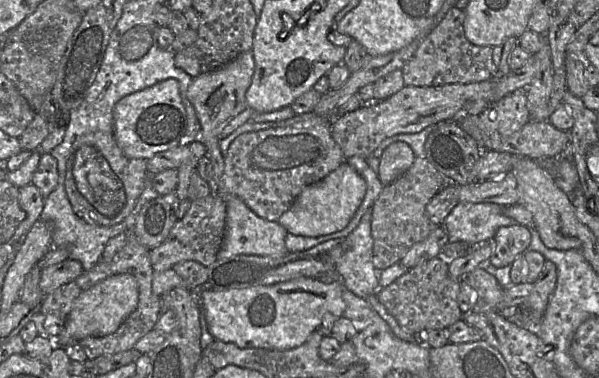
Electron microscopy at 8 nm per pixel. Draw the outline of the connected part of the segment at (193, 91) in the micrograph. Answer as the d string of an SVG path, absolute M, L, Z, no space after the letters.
M252 49L240 53L235 59L212 71L194 77L187 89L187 98L194 106L201 124L199 140L206 146L207 157L213 165L213 178L210 183L212 193L217 193L217 185L224 172L225 157L220 150L221 132L225 125L248 107L246 92L251 85L255 62Z

